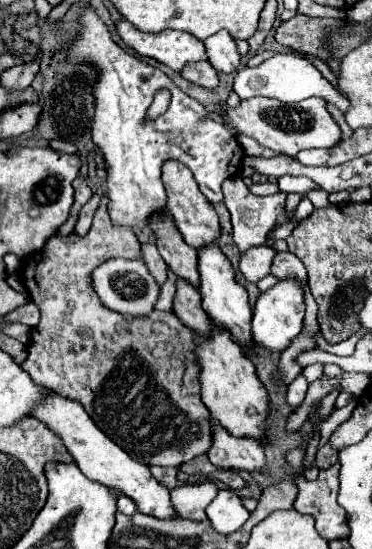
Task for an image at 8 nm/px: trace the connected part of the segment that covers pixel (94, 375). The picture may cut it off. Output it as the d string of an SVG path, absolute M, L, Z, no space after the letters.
M103 197L87 235L71 233L67 237L51 237L19 273L25 289L31 291L29 297L41 311L39 325L31 329L31 347L27 349L29 355L21 367L39 385L79 401L95 425L135 461L145 465L175 467L207 453L211 445L211 429L207 425L209 411L199 397L199 365L193 355L197 345L195 333L185 327L173 311L153 311L147 317L135 319L101 305L91 285L91 273L95 267L113 257L141 257L141 243L137 241L135 233L129 227L113 225L107 205L109 199Z

